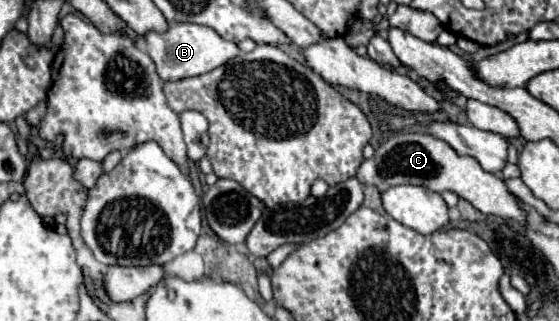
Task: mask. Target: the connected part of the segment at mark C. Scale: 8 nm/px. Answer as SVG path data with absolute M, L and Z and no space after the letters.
M396 133L388 137L370 159L364 159L358 167L356 179L364 185L424 185L436 193L452 191L460 199L470 201L478 211L484 215L492 215L502 221L516 221L526 223L526 211L520 205L518 197L508 189L508 185L496 177L494 173L482 171L480 163L476 159L470 159L466 155L458 155L448 143L442 143L442 139L434 139L426 133Z

